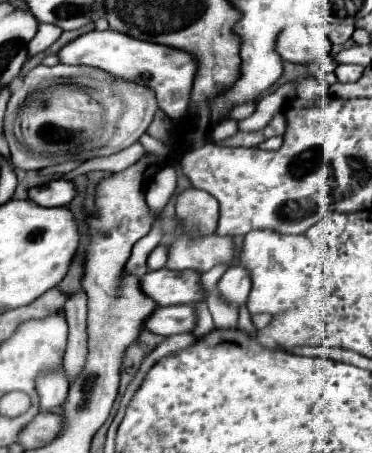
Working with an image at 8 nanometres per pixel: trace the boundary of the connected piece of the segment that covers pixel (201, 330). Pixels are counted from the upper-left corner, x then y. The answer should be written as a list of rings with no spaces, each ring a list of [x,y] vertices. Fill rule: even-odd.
[[[198,302],[198,304],[194,304],[194,308],[196,308],[196,314],[198,314],[198,322],[196,322],[196,328],[194,328],[192,334],[196,338],[202,338],[202,336],[206,336],[214,330],[214,322],[212,322],[212,316],[208,312],[206,302]]]

